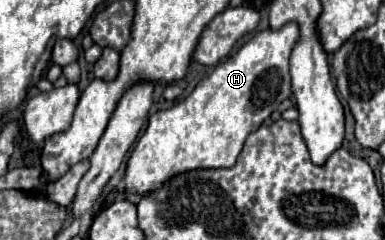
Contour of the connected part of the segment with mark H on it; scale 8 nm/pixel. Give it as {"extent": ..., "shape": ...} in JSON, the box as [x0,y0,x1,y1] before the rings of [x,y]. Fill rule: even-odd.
{"extent":[126,24,296,204],"shape":[[[286,24],[276,32],[266,30],[254,34],[250,42],[202,80],[188,98],[168,110],[152,114],[126,166],[126,200],[138,204],[146,194],[160,190],[172,176],[182,172],[198,168],[232,168],[246,136],[290,96],[288,58],[296,38],[296,24]]]}

